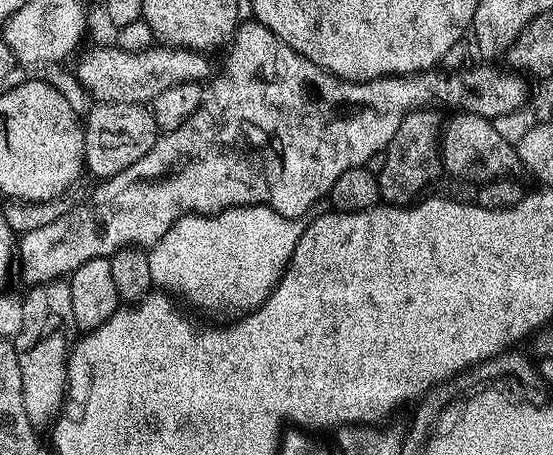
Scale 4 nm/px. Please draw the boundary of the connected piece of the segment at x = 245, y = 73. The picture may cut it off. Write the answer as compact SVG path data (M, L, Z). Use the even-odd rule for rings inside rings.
M256 21L238 22L237 30L233 32L232 40L225 53L225 64L222 65L221 72L218 75L216 72L211 81L204 84L201 92L201 104L181 125L173 131L158 134L155 145L151 145L151 149L147 149L147 153L143 153L143 157L139 157L139 161L135 161L135 165L127 165L127 169L115 173L110 179L98 182L96 184L98 187L90 193L86 203L81 203L78 207L77 204L70 206L69 210L63 213L63 217L51 221L51 225L43 225L43 229L35 229L31 233L20 236L19 267L21 263L21 275L29 282L29 285L53 285L56 284L54 283L56 279L64 280L72 275L75 269L79 269L79 265L87 265L87 261L109 259L117 252L126 249L148 249L159 241L159 237L163 237L163 233L167 233L167 229L171 229L171 225L175 225L175 221L179 221L187 215L218 215L220 211L229 211L233 207L270 207L275 209L275 213L288 219L301 219L320 199L322 202L328 196L331 185L335 185L335 181L339 181L339 177L343 177L343 173L347 173L347 169L363 167L367 157L384 151L395 137L401 122L414 109L426 108L423 106L427 103L446 103L447 106L454 107L452 109L454 112L475 114L492 121L495 117L503 117L503 113L522 110L526 106L525 98L529 95L524 81L521 80L524 78L520 74L509 69L500 71L497 65L473 67L470 69L469 75L463 76L462 79L452 79L449 75L436 75L438 72L430 69L408 77L384 75L381 79L368 79L362 83L352 83L349 79L340 79L338 75L325 71L319 65L315 65L315 61L307 61L307 57L295 53L295 49L291 49L291 45L287 45L287 41L275 37L275 33L271 33L271 29L267 29L262 23Z

